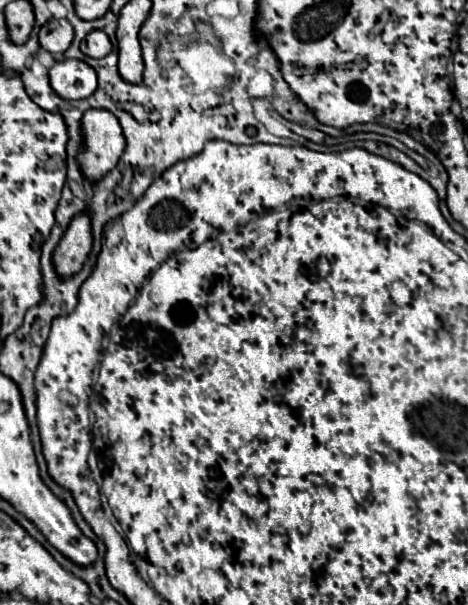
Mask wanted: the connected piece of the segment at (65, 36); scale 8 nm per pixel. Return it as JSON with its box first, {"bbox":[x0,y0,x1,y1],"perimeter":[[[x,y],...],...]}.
{"bbox":[40,18,74,54],"perimeter":[[[52,18],[40,28],[40,46],[52,54],[66,52],[74,40],[74,28],[66,18]]]}

